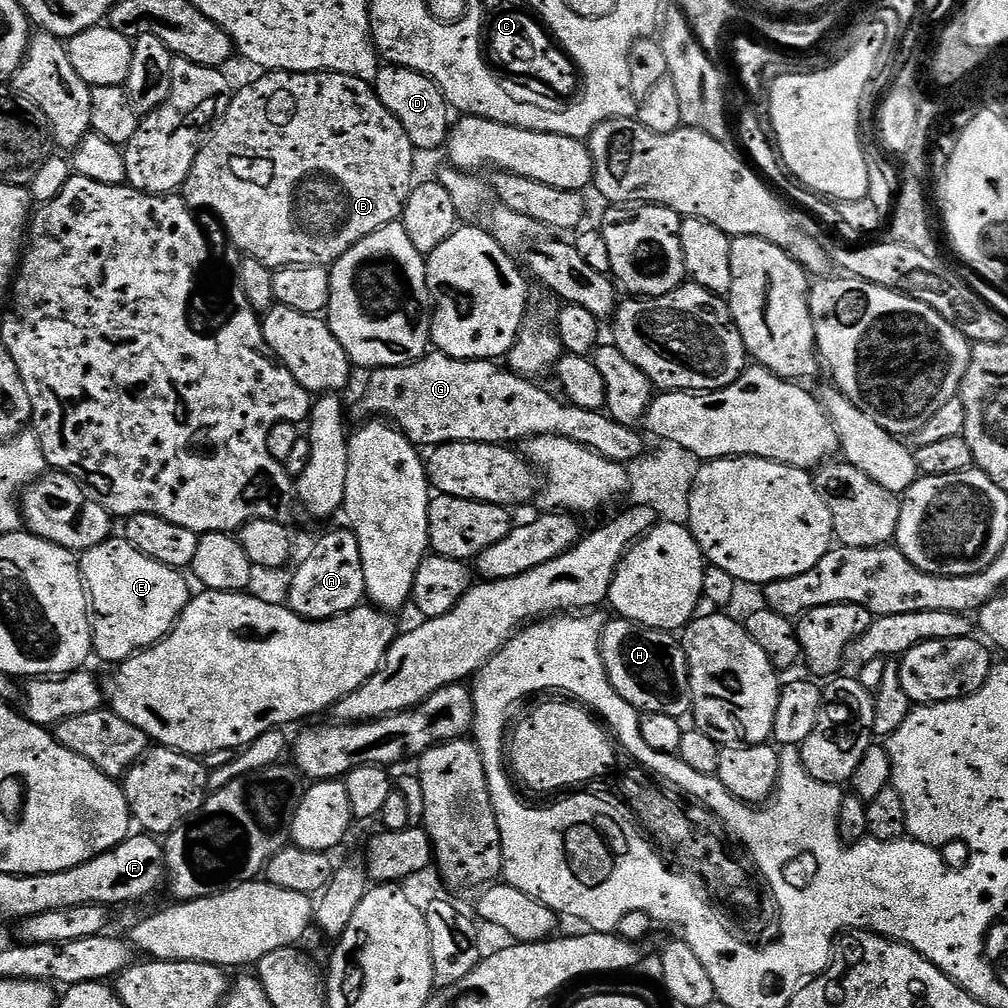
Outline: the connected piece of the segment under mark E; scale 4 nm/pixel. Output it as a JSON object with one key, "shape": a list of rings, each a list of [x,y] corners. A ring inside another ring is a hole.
{"shape":[[[109,538],[92,549],[79,553],[80,576],[88,593],[88,606],[92,621],[92,650],[111,666],[119,666],[137,652],[151,648],[163,640],[179,620],[190,599],[189,577],[181,569],[171,568],[146,554],[142,554],[127,538]]]}

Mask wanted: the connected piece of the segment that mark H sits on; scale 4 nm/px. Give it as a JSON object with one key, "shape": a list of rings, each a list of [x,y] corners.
{"shape":[[[612,618],[605,623],[604,631],[600,633],[600,653],[602,654],[602,662],[606,666],[606,674],[610,678],[610,686],[614,686],[614,690],[618,690],[618,694],[626,702],[630,702],[630,706],[634,706],[636,711],[643,714],[645,712],[653,712],[654,714],[670,714],[677,718],[684,718],[692,711],[692,691],[690,690],[690,674],[688,673],[688,659],[684,653],[684,645],[671,632],[663,632],[657,628],[647,628],[641,624],[635,624],[633,620],[623,618]]]}

